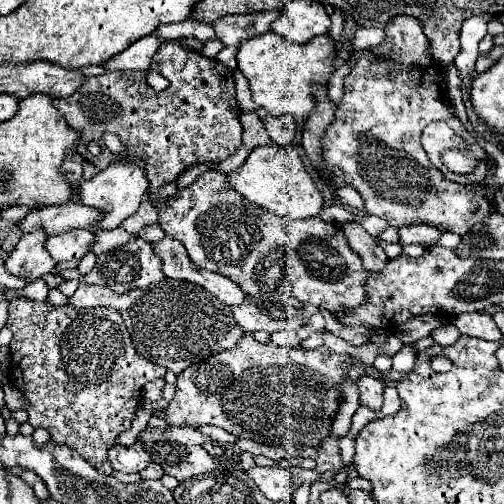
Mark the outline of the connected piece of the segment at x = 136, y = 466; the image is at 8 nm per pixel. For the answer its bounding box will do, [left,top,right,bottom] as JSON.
[108,444,152,474]

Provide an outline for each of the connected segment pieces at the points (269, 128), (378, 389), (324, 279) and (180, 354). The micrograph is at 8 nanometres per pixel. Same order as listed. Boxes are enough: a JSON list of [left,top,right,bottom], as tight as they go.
[[262,116,296,146],[358,376,384,412],[158,170,370,318],[68,278,246,374]]

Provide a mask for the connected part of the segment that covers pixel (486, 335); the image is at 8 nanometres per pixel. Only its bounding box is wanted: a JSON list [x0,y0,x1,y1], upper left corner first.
[450,312,502,340]

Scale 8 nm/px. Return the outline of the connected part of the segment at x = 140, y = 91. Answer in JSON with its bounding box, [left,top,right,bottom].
[52,42,242,192]

